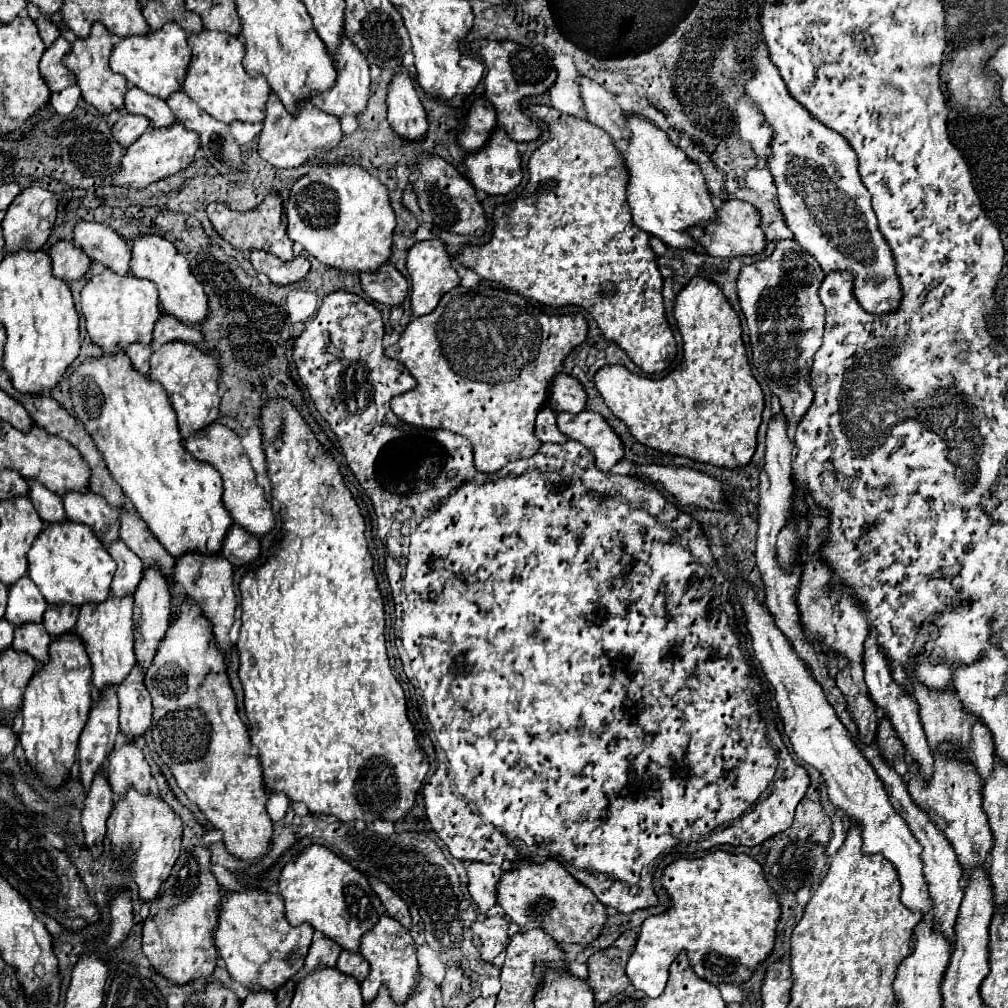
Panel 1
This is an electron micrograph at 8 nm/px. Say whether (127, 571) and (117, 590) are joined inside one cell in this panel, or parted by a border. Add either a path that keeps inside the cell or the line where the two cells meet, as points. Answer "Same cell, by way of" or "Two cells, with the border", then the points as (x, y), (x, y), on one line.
Same cell, by way of (126, 582)

